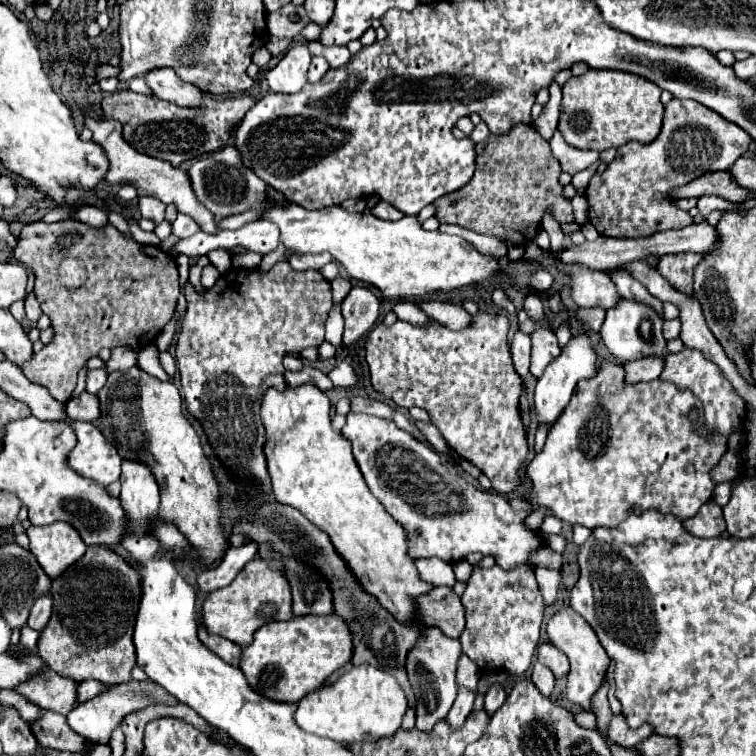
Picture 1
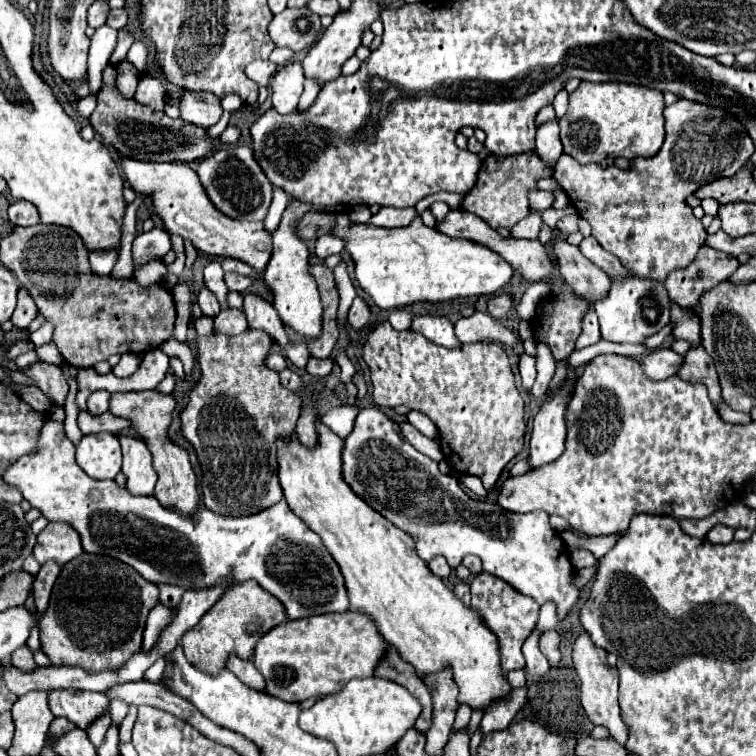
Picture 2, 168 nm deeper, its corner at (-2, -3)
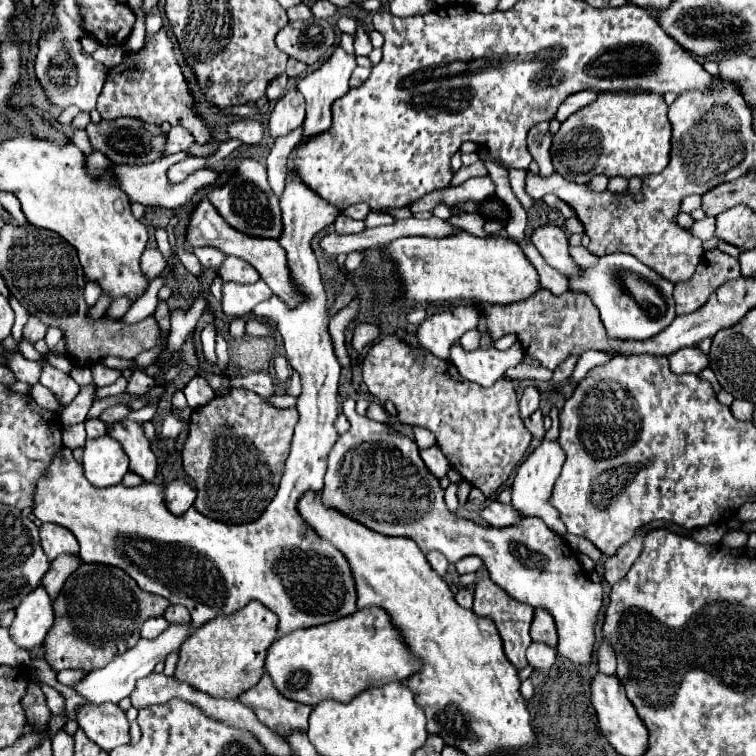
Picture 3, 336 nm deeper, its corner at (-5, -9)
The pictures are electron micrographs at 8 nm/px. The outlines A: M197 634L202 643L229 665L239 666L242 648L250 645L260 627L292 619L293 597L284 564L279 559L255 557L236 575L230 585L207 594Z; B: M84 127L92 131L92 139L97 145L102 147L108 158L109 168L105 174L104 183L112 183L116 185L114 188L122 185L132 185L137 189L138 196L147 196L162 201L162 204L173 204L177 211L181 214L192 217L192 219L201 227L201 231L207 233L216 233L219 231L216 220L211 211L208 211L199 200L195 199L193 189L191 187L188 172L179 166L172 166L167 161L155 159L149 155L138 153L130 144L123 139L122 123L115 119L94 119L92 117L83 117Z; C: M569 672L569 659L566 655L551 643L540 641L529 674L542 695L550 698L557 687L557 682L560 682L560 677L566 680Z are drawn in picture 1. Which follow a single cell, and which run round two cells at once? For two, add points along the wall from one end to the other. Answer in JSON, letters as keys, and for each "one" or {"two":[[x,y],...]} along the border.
{"A":{"two":[[200,621],[203,622],[209,632],[229,638],[241,648]]},"B":"one","C":{"two":[[534,660],[541,662],[557,681]]}}

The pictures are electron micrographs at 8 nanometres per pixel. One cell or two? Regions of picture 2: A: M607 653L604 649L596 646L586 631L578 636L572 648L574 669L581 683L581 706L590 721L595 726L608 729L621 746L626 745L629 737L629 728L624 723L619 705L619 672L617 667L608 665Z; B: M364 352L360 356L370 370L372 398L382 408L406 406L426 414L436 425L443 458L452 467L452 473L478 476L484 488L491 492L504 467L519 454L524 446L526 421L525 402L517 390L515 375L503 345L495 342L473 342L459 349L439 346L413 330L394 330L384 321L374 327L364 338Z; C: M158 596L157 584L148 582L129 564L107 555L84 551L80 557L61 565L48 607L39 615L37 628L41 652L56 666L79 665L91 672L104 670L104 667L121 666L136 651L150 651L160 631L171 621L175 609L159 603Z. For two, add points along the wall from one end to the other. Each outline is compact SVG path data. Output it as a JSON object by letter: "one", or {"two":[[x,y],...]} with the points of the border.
{"A":"one","B":"one","C":{"two":[[158,603],[147,613],[142,633],[141,648]]}}

